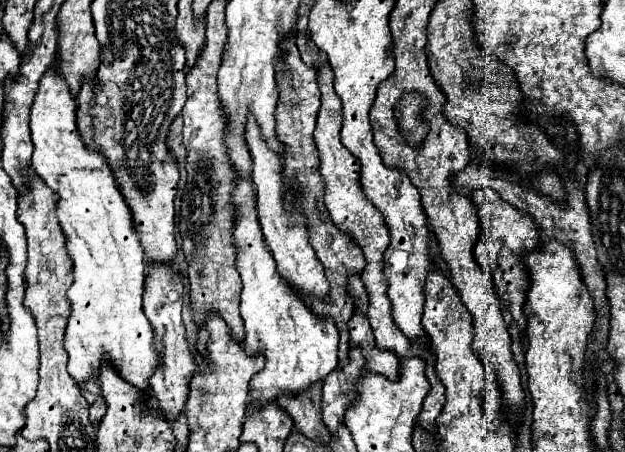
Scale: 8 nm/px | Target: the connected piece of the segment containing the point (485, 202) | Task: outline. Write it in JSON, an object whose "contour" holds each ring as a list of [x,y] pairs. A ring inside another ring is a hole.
{"contour":[[[485,187],[485,191],[469,191],[471,201],[479,209],[479,219],[481,219],[481,235],[474,249],[475,259],[481,263],[481,267],[487,271],[487,275],[493,279],[495,291],[499,299],[505,303],[509,309],[511,317],[519,325],[519,329],[525,329],[525,315],[523,315],[523,303],[525,303],[525,293],[529,287],[529,281],[525,279],[525,267],[523,267],[523,253],[525,249],[535,249],[539,245],[539,231],[537,225],[531,223],[533,219],[513,207],[511,203],[505,203],[497,191],[491,187]]]}

